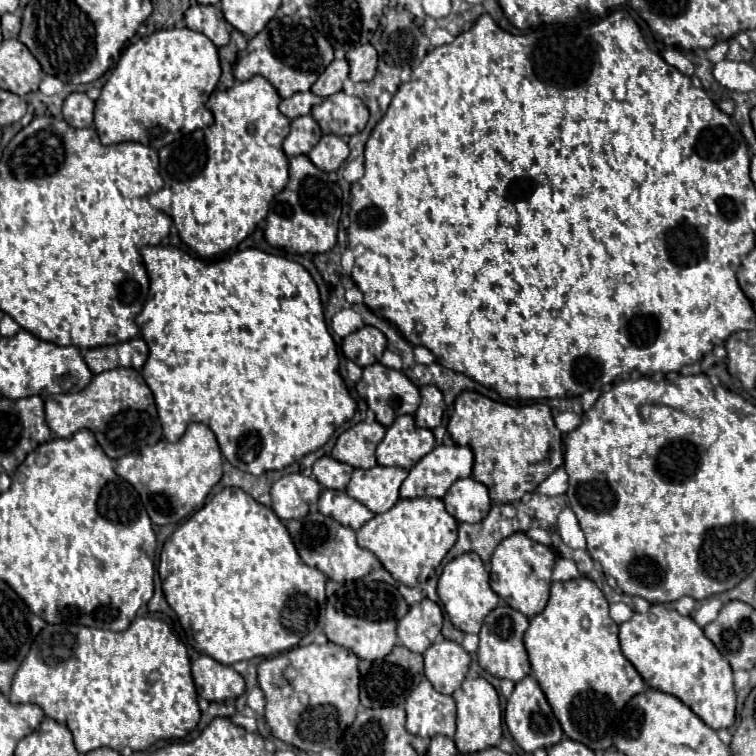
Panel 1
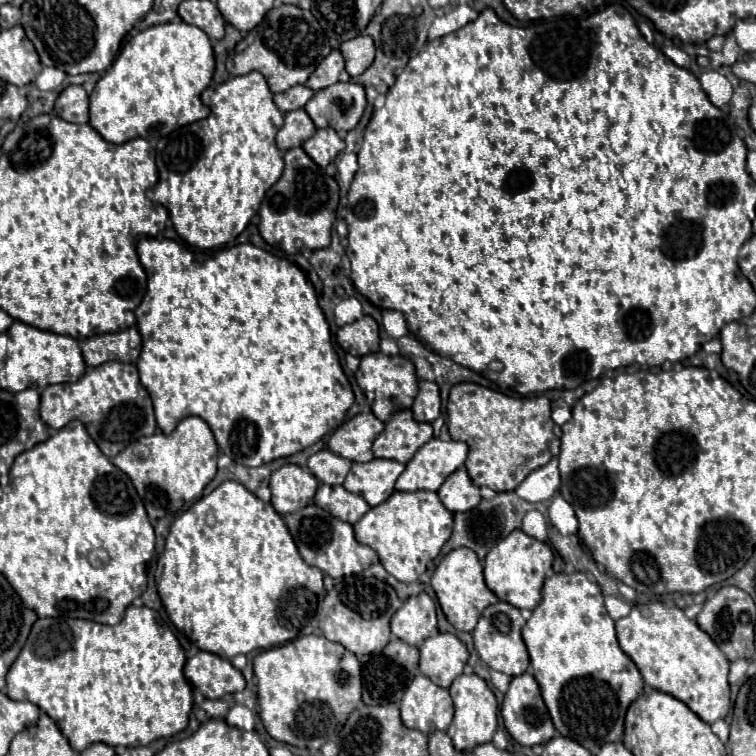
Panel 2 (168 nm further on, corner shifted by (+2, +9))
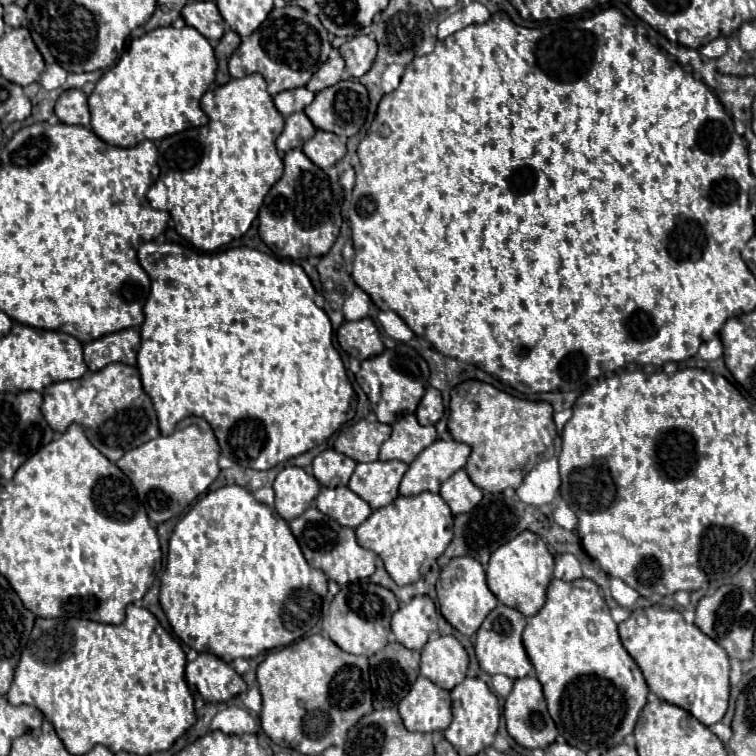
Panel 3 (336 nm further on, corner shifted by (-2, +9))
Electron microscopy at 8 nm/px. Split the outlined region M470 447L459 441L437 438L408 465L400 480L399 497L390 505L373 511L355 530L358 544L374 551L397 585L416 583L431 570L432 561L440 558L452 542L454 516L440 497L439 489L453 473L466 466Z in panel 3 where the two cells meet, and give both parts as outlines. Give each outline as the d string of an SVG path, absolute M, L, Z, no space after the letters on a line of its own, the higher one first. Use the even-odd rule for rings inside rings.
M438 437L408 465L400 480L399 496L418 495L423 491L439 494L442 483L466 466L470 452L464 443Z
M423 491L418 495L399 496L390 505L373 511L355 530L358 544L374 551L380 557L384 568L397 585L410 585L416 583L423 575L431 570L432 561L440 558L444 550L452 542L454 516L449 505L440 497L440 494Z

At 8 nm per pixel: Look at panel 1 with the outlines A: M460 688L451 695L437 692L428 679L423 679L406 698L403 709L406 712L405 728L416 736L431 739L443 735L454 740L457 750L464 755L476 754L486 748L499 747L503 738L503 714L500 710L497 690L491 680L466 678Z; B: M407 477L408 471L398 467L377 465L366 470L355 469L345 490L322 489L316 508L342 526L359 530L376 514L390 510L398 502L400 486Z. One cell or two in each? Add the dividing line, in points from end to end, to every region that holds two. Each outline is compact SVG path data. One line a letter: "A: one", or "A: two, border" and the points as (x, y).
A: two, border (451, 694), (456, 707), (453, 738)
B: two, border (344, 491), (363, 503), (375, 514)

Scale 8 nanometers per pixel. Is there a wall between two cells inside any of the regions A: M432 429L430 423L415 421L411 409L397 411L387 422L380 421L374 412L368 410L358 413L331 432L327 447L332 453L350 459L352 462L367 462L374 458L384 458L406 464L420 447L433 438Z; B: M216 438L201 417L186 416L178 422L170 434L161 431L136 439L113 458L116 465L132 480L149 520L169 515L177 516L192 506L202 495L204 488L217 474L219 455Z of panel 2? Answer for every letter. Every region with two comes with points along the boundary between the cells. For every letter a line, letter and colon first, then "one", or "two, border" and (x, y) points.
A: two, border (385, 422), (383, 428), (371, 444), (371, 451), (375, 457)
B: one

